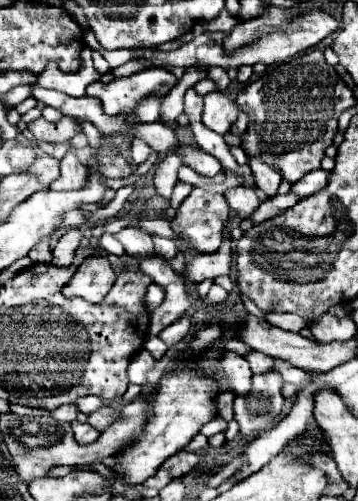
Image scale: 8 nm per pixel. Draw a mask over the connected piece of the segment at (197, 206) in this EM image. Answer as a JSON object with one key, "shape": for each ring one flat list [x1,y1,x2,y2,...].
{"shape":[[192,189,176,211,172,231,188,239,196,251,214,253,222,243,222,229,228,219,230,209,220,193]]}

